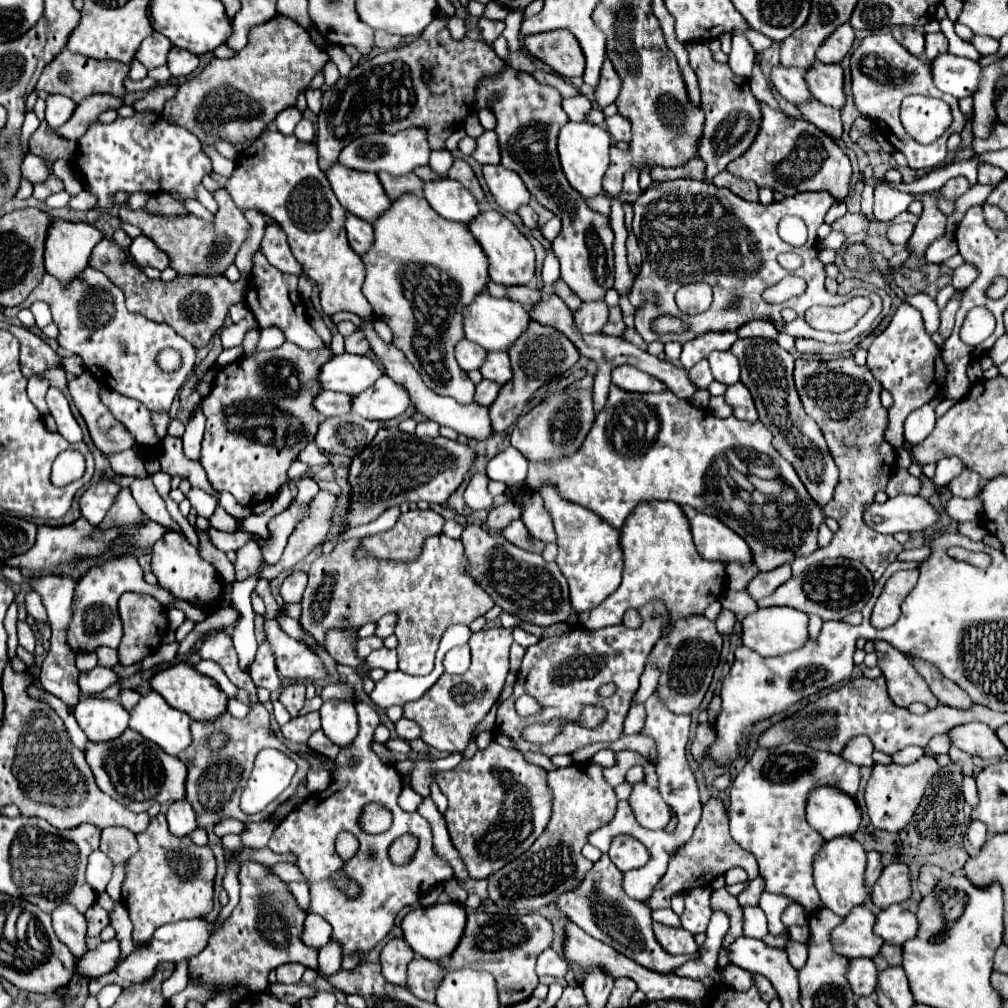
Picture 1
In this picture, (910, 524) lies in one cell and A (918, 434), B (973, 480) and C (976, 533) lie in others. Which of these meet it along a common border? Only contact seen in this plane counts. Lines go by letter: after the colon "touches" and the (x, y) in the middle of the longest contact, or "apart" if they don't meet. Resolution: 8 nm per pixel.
A: apart
B: apart
C: apart

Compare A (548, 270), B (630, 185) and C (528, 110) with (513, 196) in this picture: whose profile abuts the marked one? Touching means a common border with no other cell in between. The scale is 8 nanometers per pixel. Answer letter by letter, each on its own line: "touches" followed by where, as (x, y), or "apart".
A: apart
B: apart
C: touches (517, 175)

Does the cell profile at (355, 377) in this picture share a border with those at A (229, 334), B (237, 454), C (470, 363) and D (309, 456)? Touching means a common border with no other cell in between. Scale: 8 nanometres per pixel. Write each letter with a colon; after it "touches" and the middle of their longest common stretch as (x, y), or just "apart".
A: apart
B: touches (318, 372)
C: apart
D: apart

